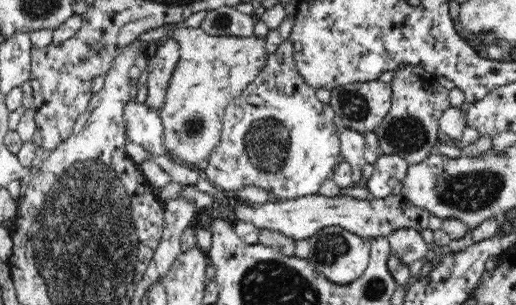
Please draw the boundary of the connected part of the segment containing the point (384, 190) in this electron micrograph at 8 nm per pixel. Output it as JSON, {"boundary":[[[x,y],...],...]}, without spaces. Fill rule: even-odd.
{"boundary":[[[382,154],[373,164],[373,175],[364,185],[372,197],[384,199],[400,194],[410,167],[406,159],[396,154]]]}

